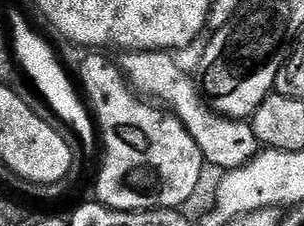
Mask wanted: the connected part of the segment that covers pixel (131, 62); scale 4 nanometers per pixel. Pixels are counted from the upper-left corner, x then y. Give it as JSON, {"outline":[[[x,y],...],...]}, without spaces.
{"outline":[[[140,50],[123,55],[122,69],[131,85],[141,95],[163,104],[179,118],[193,140],[198,144],[205,163],[209,167],[217,166],[220,172],[237,170],[255,158],[261,144],[254,136],[251,125],[244,120],[222,118],[210,109],[202,97],[201,91],[180,71],[173,55],[159,50]]]}

